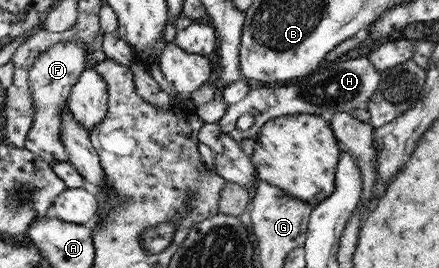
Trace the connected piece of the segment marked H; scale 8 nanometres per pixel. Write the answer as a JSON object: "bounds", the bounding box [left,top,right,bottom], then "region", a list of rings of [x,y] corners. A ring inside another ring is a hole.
{"bounds":[218,56,380,143],"region":[[[366,56],[323,64],[316,71],[298,81],[284,85],[264,85],[259,89],[251,89],[244,99],[238,103],[229,104],[224,117],[218,121],[220,132],[230,134],[234,140],[238,140],[240,143],[240,140],[244,138],[257,136],[262,126],[270,119],[281,117],[280,115],[300,113],[324,115],[324,113],[352,112],[356,108],[366,108],[379,85],[380,71],[370,63]],[[242,115],[254,117],[254,125],[244,131],[236,126]]]}

